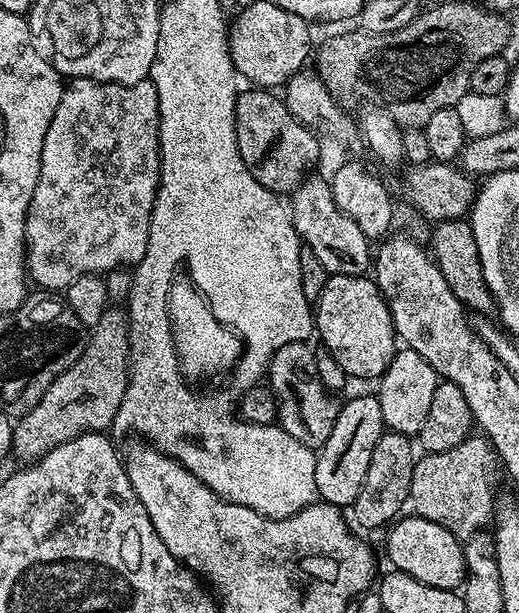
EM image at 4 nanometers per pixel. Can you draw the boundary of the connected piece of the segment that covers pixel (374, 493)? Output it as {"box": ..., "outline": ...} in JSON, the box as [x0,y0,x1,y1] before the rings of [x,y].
{"box":[351,429,415,531],"outline":[[[388,429],[382,431],[379,441],[375,441],[371,465],[367,465],[367,477],[363,477],[363,489],[359,489],[359,497],[355,497],[351,508],[351,514],[357,518],[359,526],[369,531],[376,527],[388,528],[406,510],[404,507],[409,503],[411,473],[415,462],[413,447],[415,451],[415,443],[410,436]]]}

